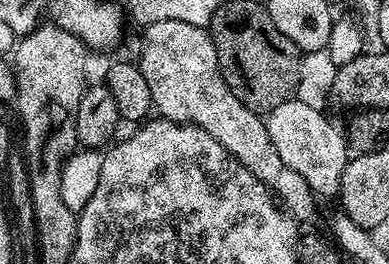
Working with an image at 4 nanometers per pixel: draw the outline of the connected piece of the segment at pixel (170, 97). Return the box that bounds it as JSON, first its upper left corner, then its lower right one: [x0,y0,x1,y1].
[139,19,318,223]

